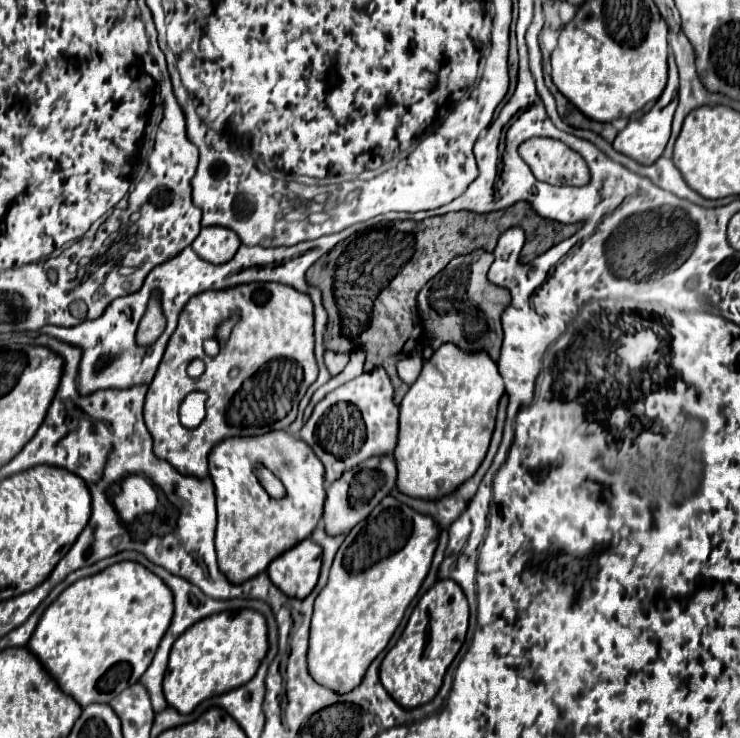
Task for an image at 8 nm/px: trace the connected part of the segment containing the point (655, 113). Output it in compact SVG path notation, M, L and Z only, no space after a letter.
M668 57L668 85L662 91L662 95L658 97L658 101L654 103L654 107L650 111L646 111L642 117L638 119L630 119L628 125L616 135L614 139L614 149L618 149L620 153L626 153L628 157L634 157L634 161L642 163L642 165L650 165L658 159L658 155L662 155L668 139L670 139L670 123L672 123L672 115L676 111L678 105L678 67L674 63L674 57Z

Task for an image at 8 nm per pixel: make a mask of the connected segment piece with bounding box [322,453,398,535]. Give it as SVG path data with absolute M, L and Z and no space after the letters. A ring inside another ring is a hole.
M392 453L370 457L356 465L354 469L346 471L338 481L326 487L326 505L324 505L324 527L326 533L338 535L338 533L348 533L354 525L358 525L362 519L366 519L372 509L396 487L396 459Z

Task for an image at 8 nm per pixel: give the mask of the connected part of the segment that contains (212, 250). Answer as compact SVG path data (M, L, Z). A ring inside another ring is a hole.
M204 227L200 235L194 239L192 249L206 261L210 263L226 263L234 257L234 253L240 247L240 239L236 237L234 231L226 227Z

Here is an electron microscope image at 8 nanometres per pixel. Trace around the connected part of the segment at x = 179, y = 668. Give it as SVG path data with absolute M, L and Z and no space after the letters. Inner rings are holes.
M254 609L222 611L210 615L184 631L172 651L164 675L164 695L178 713L192 713L208 697L228 693L246 685L268 653L268 625L262 613Z

